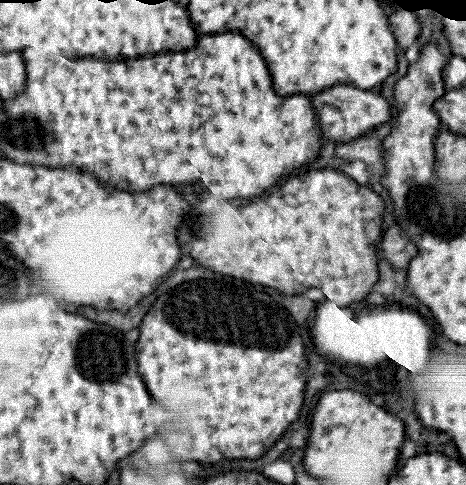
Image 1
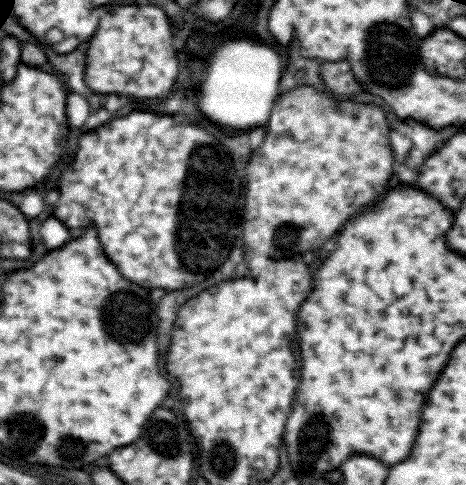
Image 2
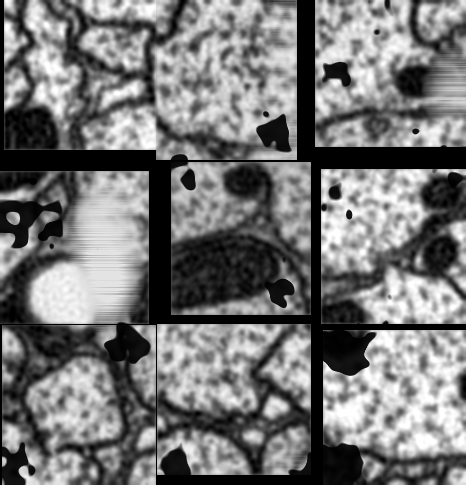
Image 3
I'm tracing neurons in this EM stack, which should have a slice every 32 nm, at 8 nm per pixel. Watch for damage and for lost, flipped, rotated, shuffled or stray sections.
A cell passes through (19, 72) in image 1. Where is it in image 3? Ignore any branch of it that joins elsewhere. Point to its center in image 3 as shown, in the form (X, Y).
(435, 19)

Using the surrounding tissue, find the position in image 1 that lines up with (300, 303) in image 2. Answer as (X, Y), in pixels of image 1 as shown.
(142, 190)

